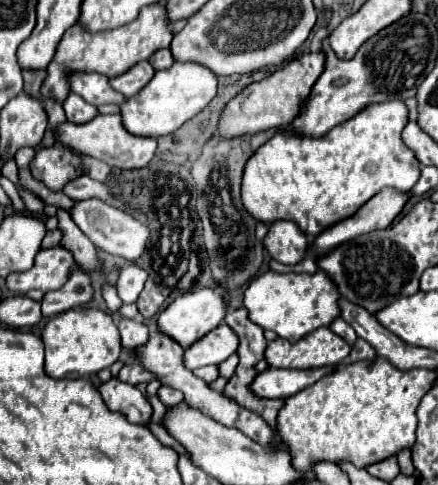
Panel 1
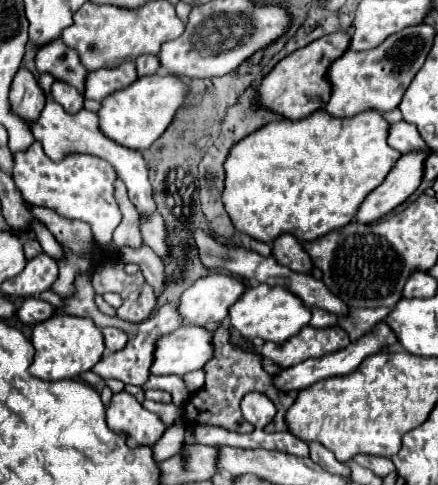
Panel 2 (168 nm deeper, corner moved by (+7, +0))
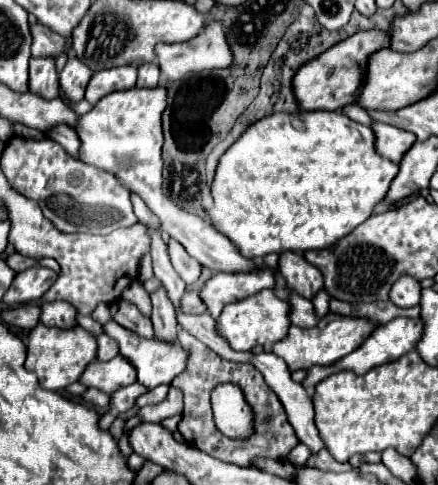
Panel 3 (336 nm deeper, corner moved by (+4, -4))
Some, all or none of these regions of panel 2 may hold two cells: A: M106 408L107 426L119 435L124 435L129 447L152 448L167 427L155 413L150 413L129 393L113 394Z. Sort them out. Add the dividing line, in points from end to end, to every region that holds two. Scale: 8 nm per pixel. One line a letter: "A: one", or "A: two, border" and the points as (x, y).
A: one

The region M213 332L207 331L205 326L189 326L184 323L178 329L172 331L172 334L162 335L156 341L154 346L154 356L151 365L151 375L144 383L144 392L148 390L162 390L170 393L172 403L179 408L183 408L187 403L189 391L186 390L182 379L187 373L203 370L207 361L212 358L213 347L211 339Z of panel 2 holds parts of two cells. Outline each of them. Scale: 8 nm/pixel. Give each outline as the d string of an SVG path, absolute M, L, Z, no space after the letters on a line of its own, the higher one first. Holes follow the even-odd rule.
M187 323L172 334L162 335L153 349L151 374L183 377L187 373L203 370L213 355L212 337L213 332L207 331L205 326L189 326Z
M151 374L147 379L147 383L144 383L143 389L144 392L148 390L167 391L172 397L171 402L181 409L187 403L189 396L189 391L186 390L182 377L175 375L155 376Z

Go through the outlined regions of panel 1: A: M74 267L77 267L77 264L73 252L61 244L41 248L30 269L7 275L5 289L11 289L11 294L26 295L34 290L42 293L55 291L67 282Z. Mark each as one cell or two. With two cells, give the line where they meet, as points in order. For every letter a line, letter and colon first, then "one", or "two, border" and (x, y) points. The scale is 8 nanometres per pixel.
A: one

